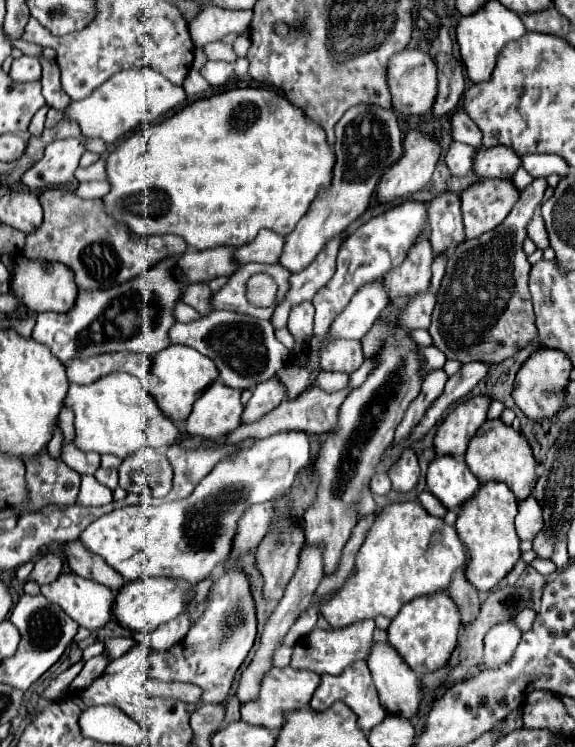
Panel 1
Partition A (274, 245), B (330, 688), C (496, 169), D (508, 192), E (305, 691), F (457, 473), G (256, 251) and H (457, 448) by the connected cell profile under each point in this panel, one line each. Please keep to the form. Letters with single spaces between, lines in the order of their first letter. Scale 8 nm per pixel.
A G
B
C
D
E
F
H

